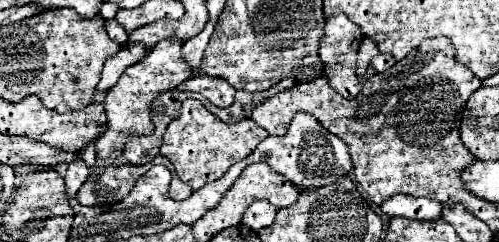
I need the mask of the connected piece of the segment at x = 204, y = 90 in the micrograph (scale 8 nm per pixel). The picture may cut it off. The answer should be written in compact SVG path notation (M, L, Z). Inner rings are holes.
M197 76L191 78L187 82L183 82L179 86L179 90L191 90L191 92L199 92L203 94L211 104L219 106L219 108L227 108L233 104L233 96L235 96L235 88L219 78L211 78L211 76Z

